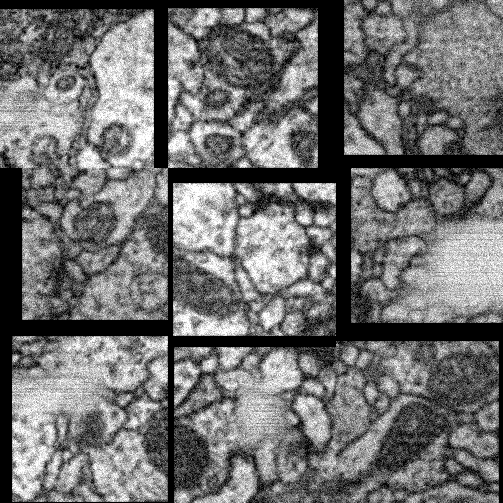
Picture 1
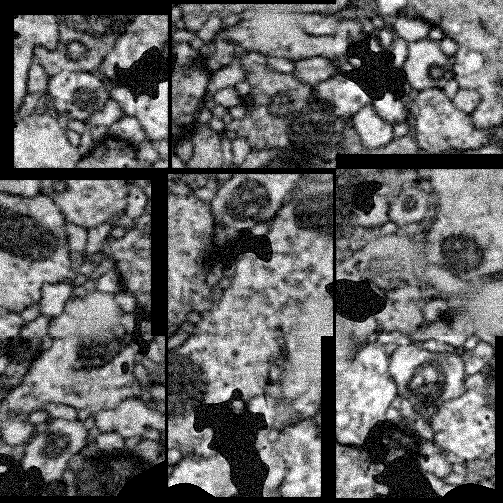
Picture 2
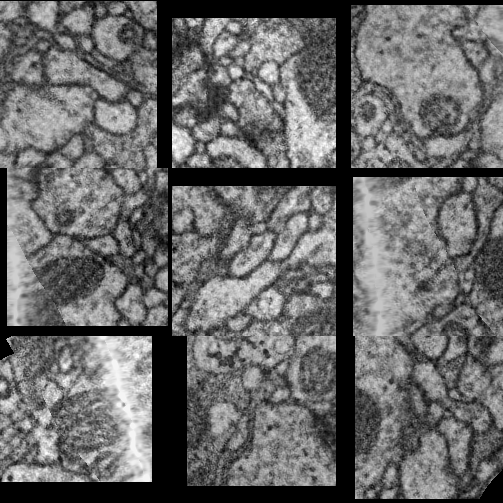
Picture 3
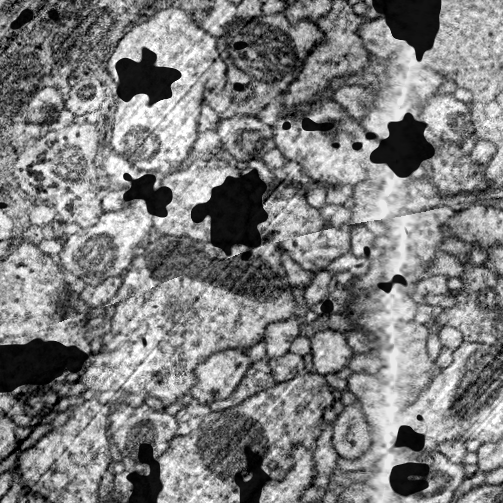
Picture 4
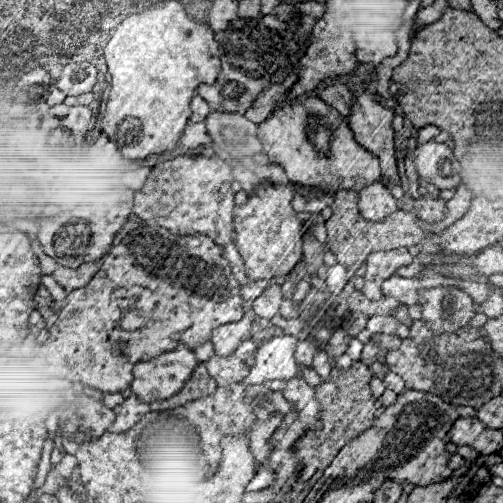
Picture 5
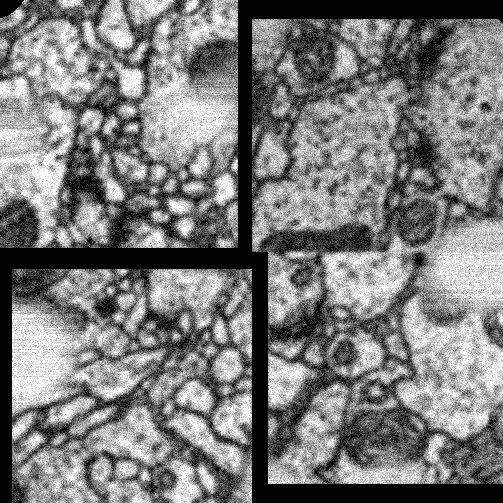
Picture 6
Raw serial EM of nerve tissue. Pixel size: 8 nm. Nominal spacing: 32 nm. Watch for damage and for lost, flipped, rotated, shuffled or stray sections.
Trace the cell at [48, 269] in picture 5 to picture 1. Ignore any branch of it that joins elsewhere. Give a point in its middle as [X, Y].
[71, 250]

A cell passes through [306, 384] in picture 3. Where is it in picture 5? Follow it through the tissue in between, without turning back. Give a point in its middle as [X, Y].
[85, 235]

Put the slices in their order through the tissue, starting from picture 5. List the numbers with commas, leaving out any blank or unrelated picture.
5, 1, 4, 3, 2, 6

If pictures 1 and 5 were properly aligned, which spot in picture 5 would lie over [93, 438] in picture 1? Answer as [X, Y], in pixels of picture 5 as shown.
[81, 440]

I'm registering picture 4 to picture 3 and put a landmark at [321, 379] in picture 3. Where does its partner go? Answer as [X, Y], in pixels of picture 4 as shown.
[94, 263]

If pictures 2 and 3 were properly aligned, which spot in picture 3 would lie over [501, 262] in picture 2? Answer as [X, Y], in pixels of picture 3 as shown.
[477, 93]

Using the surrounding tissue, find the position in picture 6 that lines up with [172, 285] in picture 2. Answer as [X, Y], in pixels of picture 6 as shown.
[446, 112]

